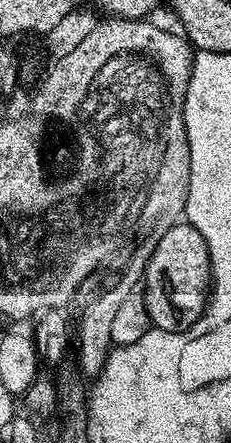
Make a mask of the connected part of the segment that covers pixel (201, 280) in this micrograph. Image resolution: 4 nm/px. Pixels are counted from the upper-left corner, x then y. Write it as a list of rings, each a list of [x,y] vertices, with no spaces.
[[[185,220],[174,223],[156,244],[146,264],[144,297],[150,325],[155,330],[180,332],[190,330],[204,313],[204,303],[212,286],[208,244],[200,232]]]

